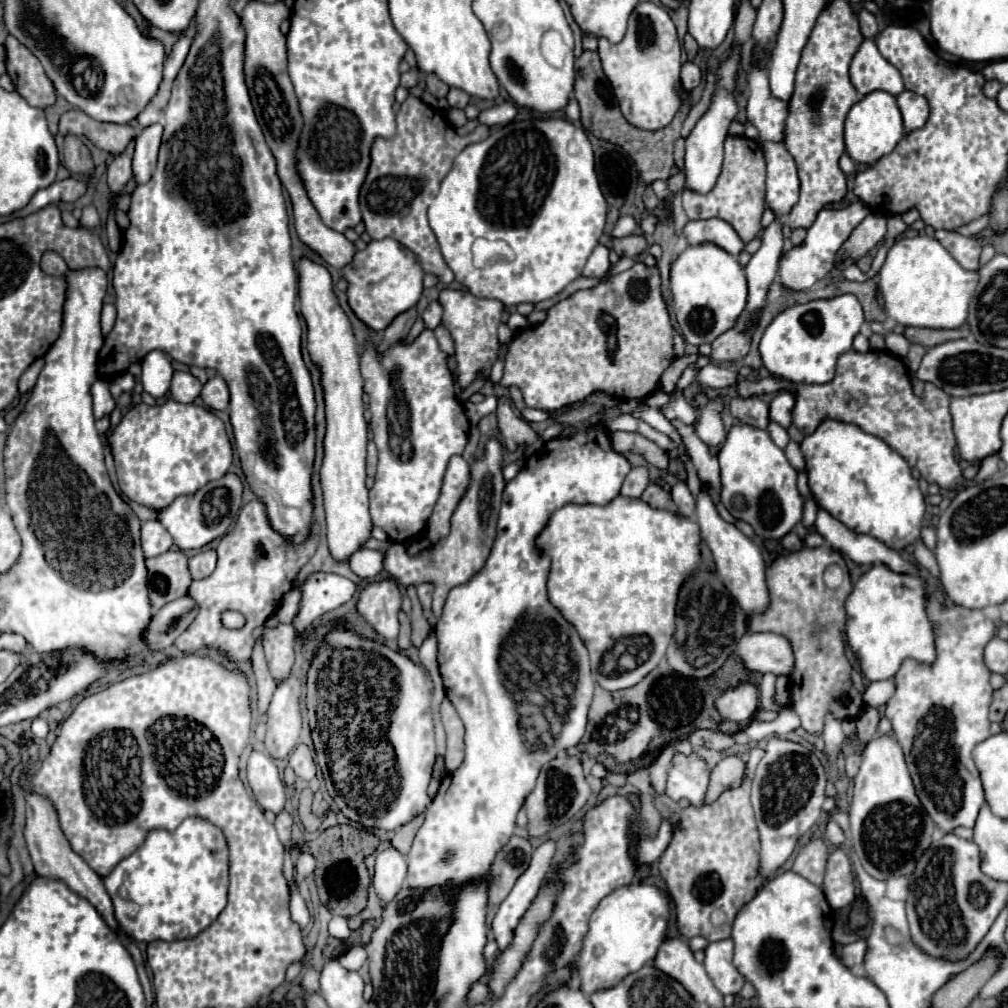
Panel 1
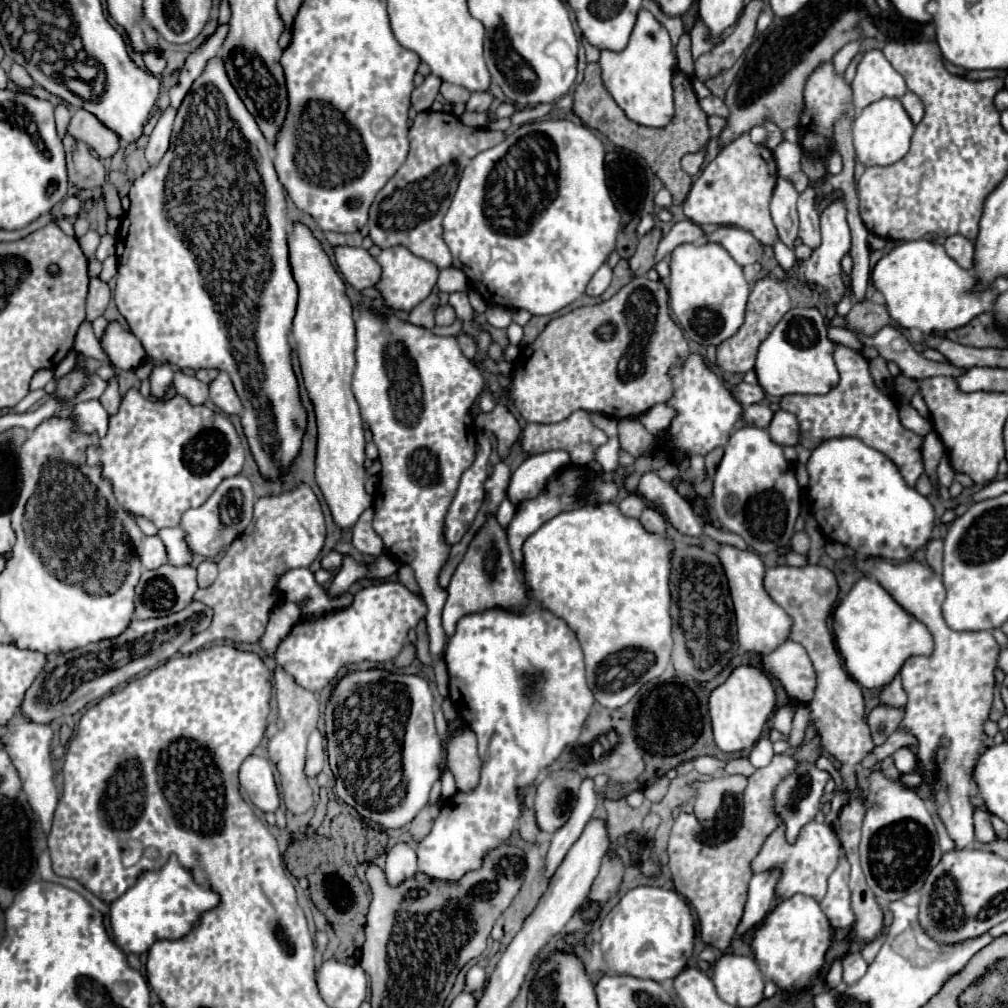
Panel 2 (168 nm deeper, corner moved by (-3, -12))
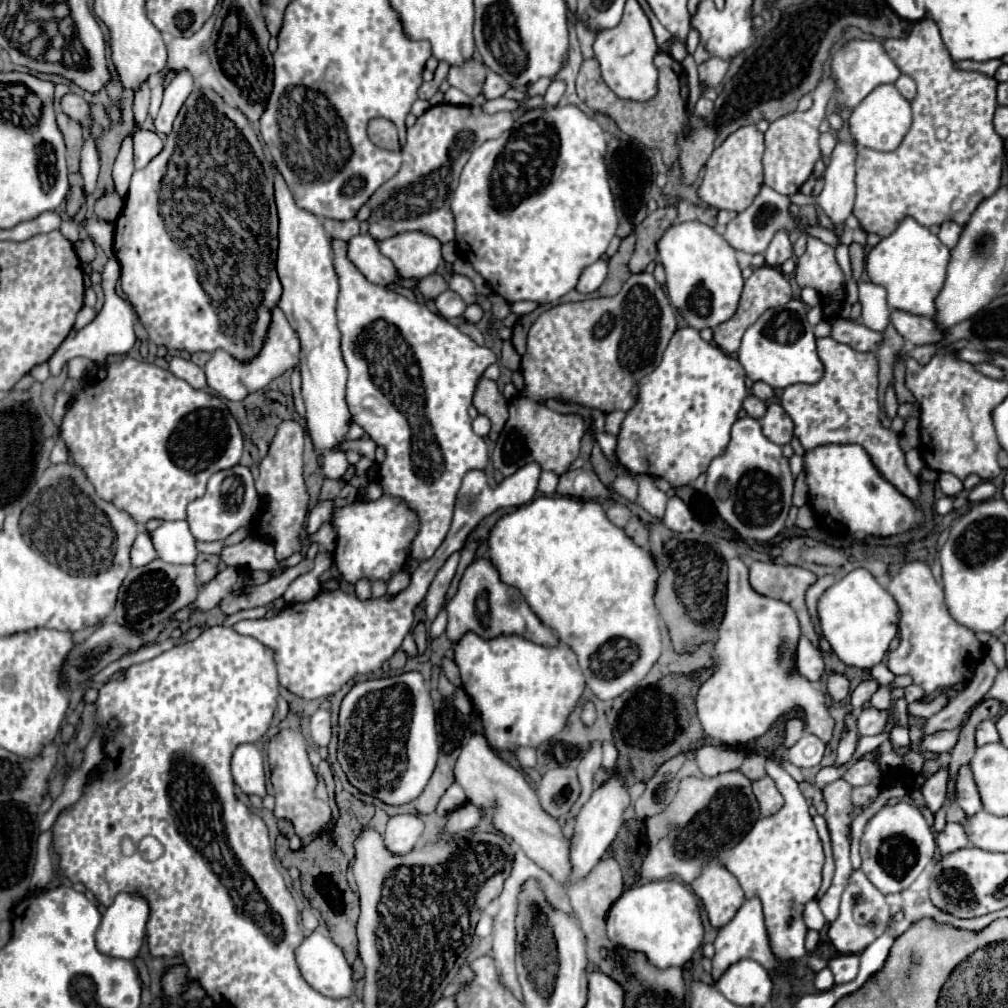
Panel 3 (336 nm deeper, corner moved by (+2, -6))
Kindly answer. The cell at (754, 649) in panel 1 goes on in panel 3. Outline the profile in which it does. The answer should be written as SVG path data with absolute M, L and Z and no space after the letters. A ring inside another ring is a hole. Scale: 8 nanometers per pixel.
M799 637L799 643L797 643L795 669L799 671L801 677L805 677L811 683L817 683L825 673L825 661L821 651L817 651L805 637Z

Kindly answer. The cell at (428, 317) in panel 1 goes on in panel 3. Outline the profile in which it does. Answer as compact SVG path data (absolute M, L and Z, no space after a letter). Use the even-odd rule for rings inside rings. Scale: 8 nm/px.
M443 291L437 299L435 299L435 309L439 311L441 317L445 319L455 319L455 317L461 317L463 311L465 311L465 303L461 301L459 295L453 295L453 291Z

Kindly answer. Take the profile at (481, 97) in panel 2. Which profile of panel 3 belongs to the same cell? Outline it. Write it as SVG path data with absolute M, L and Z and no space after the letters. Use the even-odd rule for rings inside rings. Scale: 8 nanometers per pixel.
M493 71L487 73L487 79L485 79L485 83L483 83L483 97L485 97L485 99L497 99L497 97L501 97L507 89L509 89L509 85L507 85L497 73L493 73Z

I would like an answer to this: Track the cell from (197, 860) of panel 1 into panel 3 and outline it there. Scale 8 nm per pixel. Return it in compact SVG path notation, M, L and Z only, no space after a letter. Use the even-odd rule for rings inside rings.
M119 893L113 901L113 905L107 907L107 911L103 913L101 925L97 929L97 949L105 955L113 955L113 957L121 957L121 959L133 959L141 945L143 945L143 937L145 937L145 923L149 919L149 903L145 897L137 895L137 893Z

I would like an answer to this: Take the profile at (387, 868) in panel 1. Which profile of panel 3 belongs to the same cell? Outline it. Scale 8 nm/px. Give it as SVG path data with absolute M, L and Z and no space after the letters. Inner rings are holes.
M395 815L387 823L383 841L393 855L407 855L409 851L413 851L421 833L423 821L419 815Z

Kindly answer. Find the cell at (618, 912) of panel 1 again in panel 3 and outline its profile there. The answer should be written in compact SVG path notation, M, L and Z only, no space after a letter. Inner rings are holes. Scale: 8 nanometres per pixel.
M635 883L611 905L607 913L607 937L619 947L643 953L657 969L683 967L691 961L703 941L703 923L697 899L685 883Z

